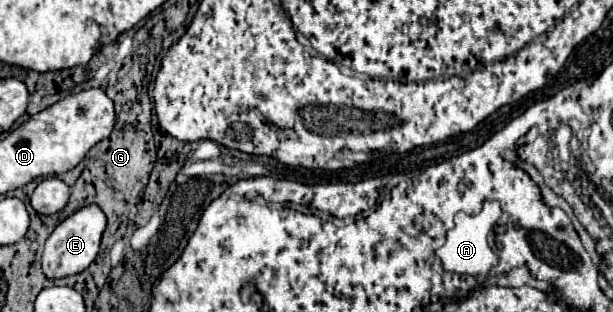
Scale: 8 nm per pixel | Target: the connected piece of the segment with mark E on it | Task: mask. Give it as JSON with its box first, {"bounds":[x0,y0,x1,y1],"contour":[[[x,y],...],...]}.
{"bounds":[41,206,105,280],"contour":[[[85,206],[75,214],[71,214],[67,220],[63,220],[45,242],[45,250],[41,258],[41,268],[45,278],[57,280],[57,278],[79,274],[85,268],[89,268],[89,264],[99,254],[99,242],[103,230],[105,230],[105,214],[97,206]]]}

